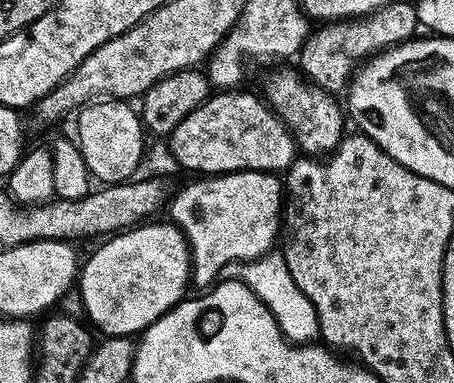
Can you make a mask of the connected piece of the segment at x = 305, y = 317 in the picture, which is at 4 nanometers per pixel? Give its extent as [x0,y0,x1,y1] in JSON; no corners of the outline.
[227,254,321,346]

